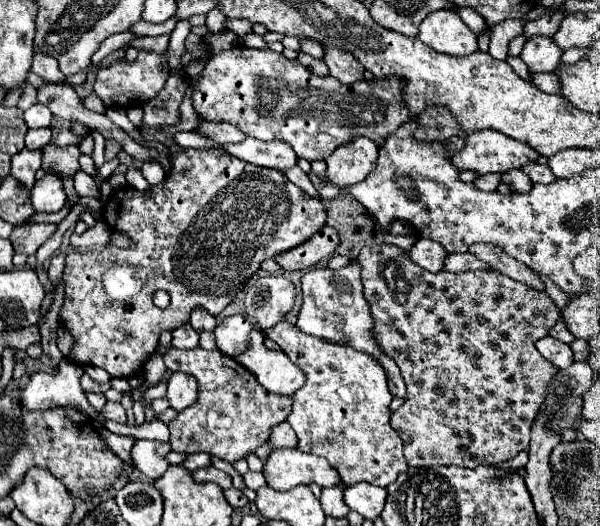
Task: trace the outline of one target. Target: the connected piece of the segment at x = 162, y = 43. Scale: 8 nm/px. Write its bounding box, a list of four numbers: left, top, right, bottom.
[129,35,169,53]

